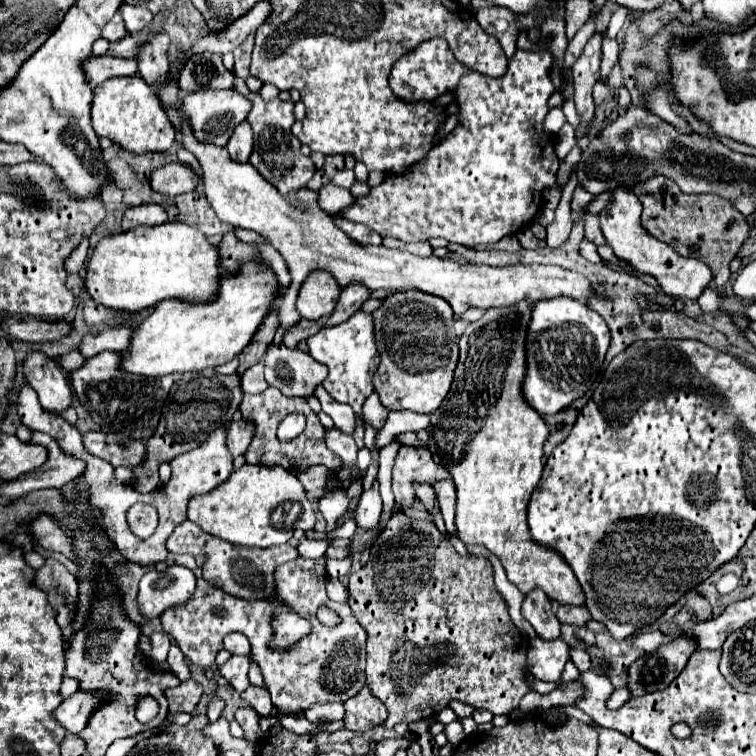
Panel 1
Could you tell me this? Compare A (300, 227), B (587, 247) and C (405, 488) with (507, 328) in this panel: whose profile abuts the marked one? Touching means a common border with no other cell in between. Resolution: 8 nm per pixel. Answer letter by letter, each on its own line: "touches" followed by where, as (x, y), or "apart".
A: touches (509, 305)
B: apart
C: touches (437, 462)

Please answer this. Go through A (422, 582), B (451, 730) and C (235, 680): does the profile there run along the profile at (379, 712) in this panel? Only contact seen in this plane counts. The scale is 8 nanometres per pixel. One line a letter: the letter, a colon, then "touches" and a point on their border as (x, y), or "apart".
A: touches (379, 700)
B: apart
C: apart

